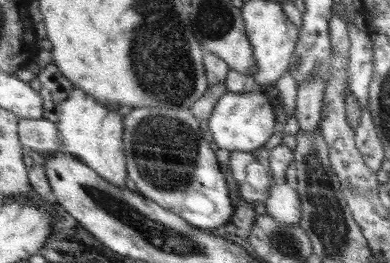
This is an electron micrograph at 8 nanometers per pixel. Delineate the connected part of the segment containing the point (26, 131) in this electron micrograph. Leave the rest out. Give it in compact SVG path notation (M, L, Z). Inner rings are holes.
M19 119L18 136L22 146L43 156L64 150L57 126L46 119Z

